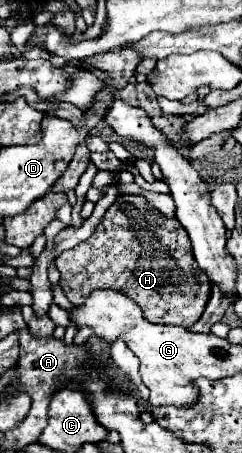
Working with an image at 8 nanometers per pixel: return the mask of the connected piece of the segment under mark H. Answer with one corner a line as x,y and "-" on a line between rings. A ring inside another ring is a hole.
142,195
118,197
116,203
106,211
104,221
98,225
96,233
74,249
64,251
56,259
56,269
62,275
60,287
72,303
80,303
94,289
113,289
134,299
150,323
162,325
192,327
204,313
212,291
212,281
208,281
208,275
196,265
188,233
184,233
182,225
176,219
162,215

